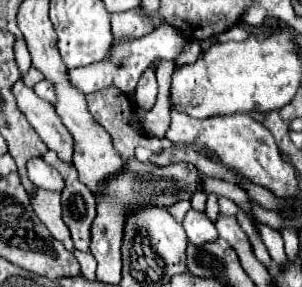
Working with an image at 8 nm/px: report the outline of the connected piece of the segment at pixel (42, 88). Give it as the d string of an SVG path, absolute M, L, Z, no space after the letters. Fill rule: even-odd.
M47 79L39 81L39 83L33 87L33 91L35 91L35 93L41 97L41 99L45 99L47 103L55 105L57 95L55 95L55 89L53 89L53 81L47 81Z

